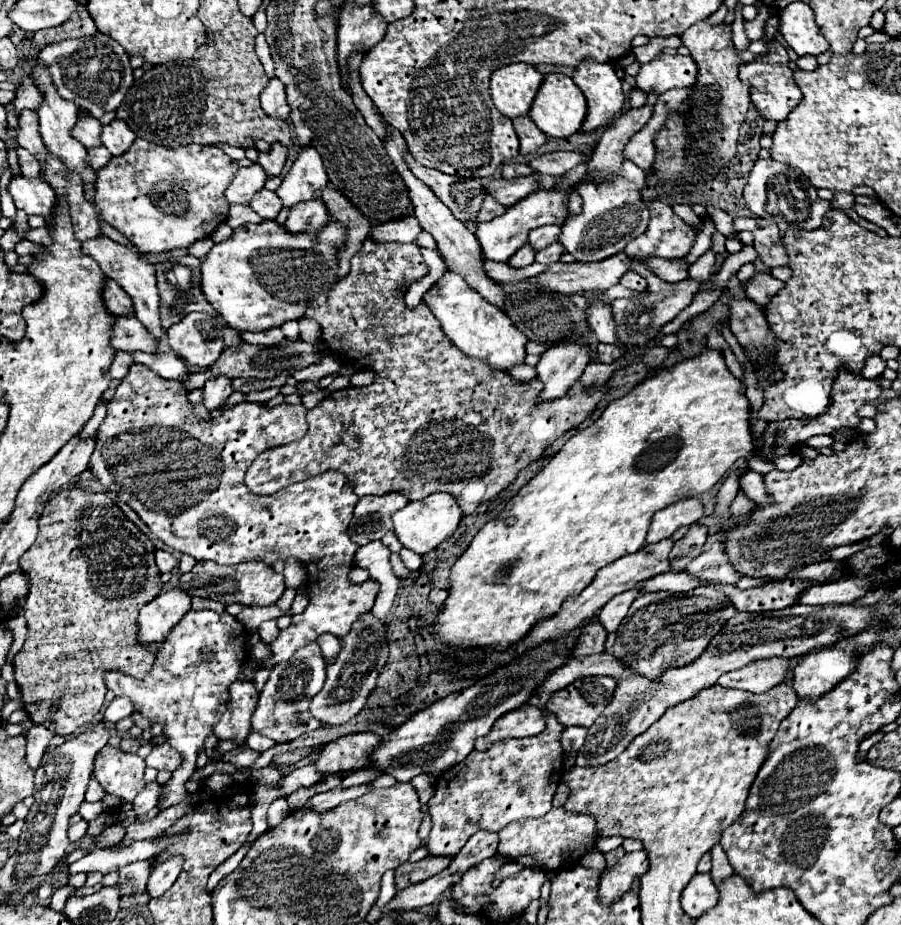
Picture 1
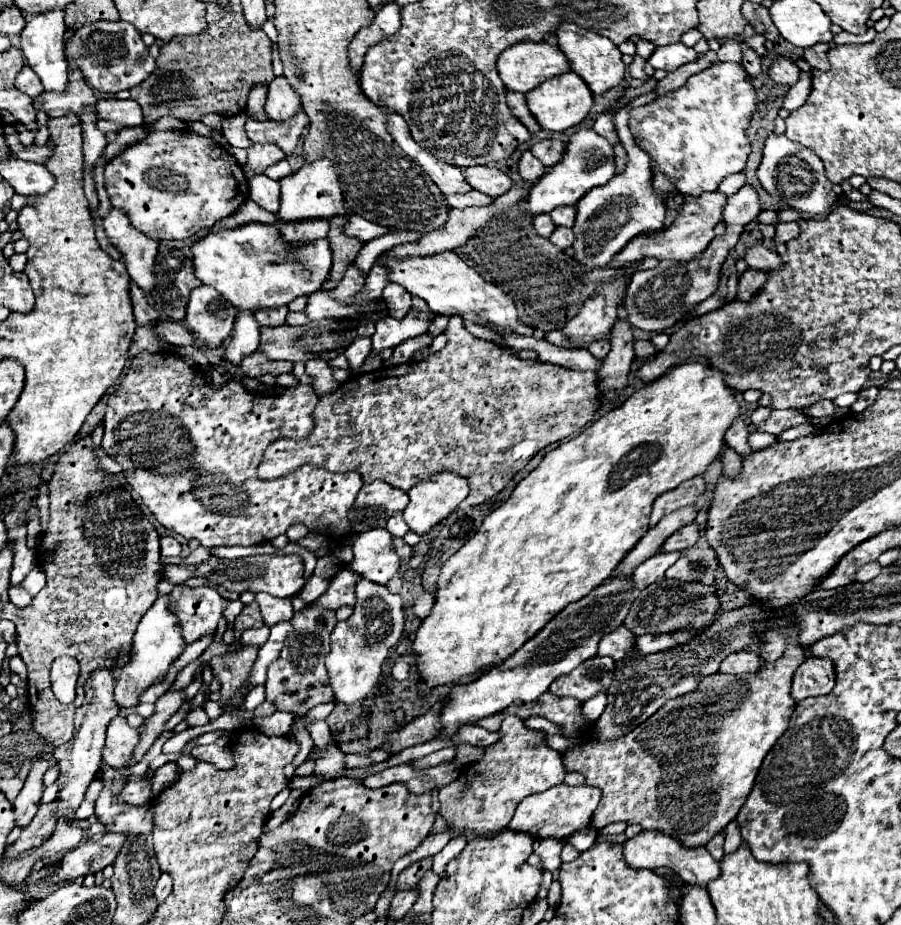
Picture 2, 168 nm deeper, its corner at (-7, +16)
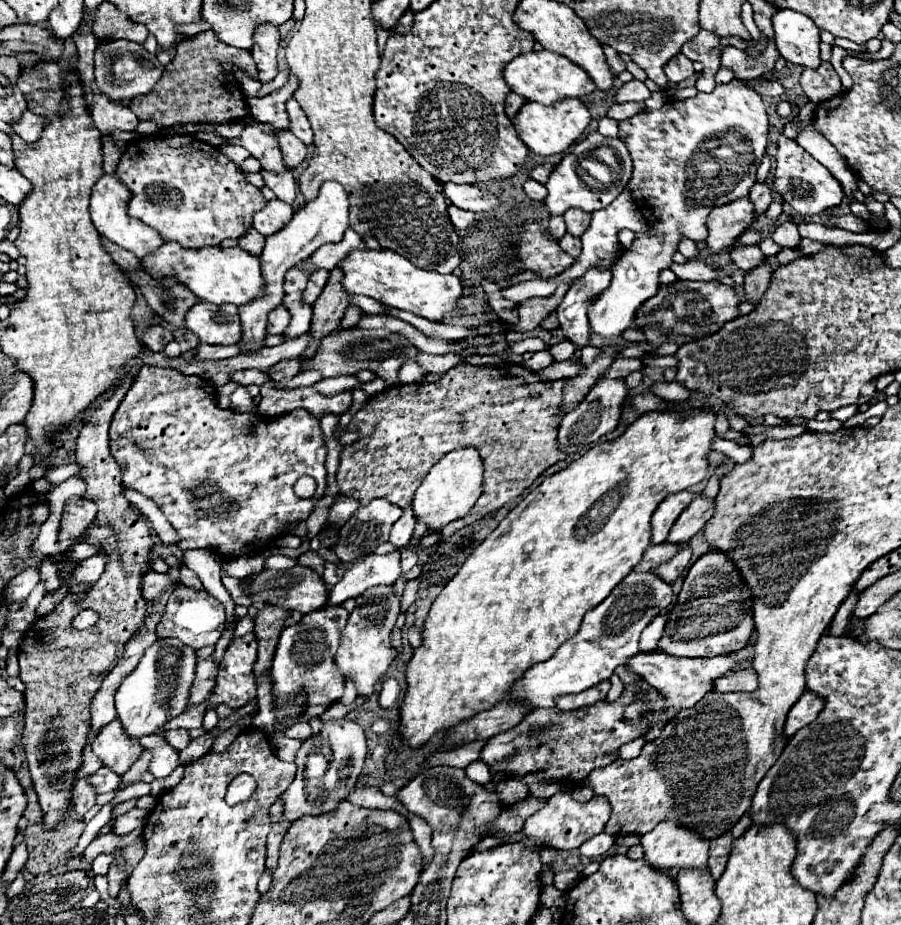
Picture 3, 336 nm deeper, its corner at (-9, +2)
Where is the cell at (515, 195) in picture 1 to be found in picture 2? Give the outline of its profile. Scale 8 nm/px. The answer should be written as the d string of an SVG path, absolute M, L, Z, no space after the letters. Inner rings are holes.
M490 166L466 168L466 180L468 180L468 184L472 184L474 190L480 190L494 198L506 194L512 186L512 180L508 174L504 174L498 168L490 168Z

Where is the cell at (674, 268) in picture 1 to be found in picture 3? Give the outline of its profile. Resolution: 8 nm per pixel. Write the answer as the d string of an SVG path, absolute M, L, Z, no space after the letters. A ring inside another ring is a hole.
M748 196L738 198L736 202L712 208L708 216L708 240L706 246L710 252L718 252L736 242L736 238L746 232L756 220L754 204Z

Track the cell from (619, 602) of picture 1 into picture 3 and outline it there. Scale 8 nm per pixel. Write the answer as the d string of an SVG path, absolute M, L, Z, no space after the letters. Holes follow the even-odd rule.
M678 544L678 554L674 558L670 558L670 562L664 562L660 568L656 568L658 576L662 576L662 580L666 580L668 584L672 584L688 566L690 556L692 556L692 548L690 544Z

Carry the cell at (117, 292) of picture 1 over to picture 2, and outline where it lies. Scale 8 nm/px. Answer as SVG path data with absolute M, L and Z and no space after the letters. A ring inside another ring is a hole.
M130 284L130 298L132 298L132 308L134 308L134 318L138 322L138 326L148 326L148 324L154 324L160 316L158 312L148 304L144 292L136 286L136 284Z

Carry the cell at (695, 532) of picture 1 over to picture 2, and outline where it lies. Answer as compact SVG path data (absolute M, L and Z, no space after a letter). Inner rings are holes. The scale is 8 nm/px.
M692 522L692 524L686 524L686 526L682 526L680 530L676 530L666 542L664 542L664 546L662 546L662 552L684 552L684 550L688 550L690 546L694 546L696 542L698 542L698 538L700 538L700 528L698 528L698 524L696 522Z

